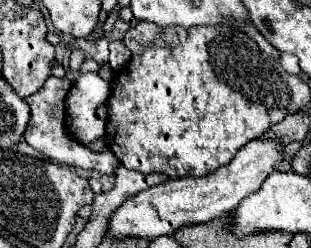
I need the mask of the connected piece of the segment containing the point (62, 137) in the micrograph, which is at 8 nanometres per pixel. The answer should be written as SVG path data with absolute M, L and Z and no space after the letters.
M50 76L46 80L44 88L40 92L36 92L32 98L26 100L30 104L30 110L32 110L32 118L28 122L26 136L24 136L26 142L34 150L48 156L52 162L58 162L58 164L64 164L64 166L70 166L70 168L84 168L84 170L98 170L102 174L114 174L114 168L118 166L118 160L110 150L106 150L102 154L96 154L88 146L76 142L76 138L72 138L72 134L66 130L64 100L68 96L68 90L70 90L70 80L68 78L62 78L62 82L60 82L60 78Z

